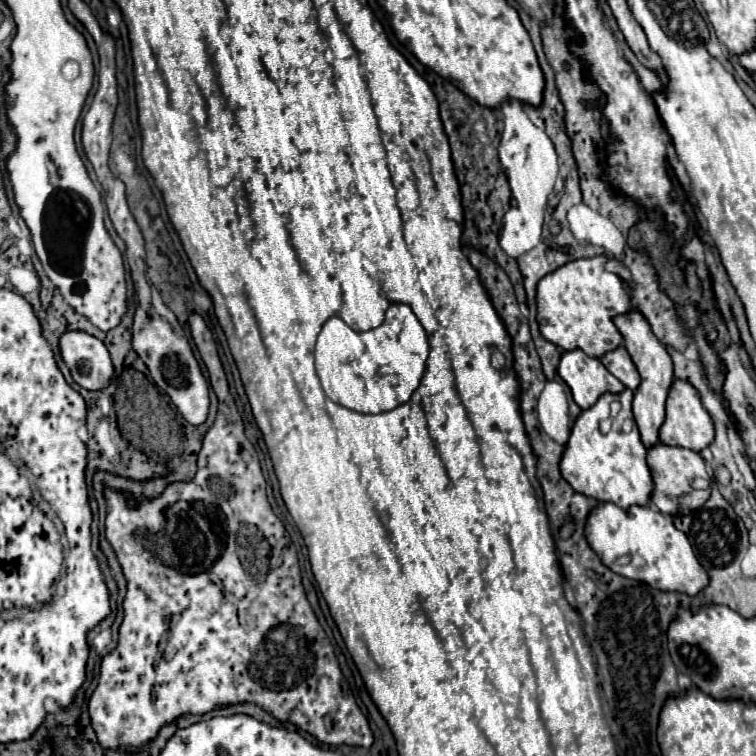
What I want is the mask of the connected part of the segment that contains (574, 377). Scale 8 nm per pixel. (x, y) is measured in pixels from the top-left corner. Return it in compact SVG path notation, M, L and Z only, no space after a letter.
M566 351L558 365L560 377L570 387L580 409L592 407L602 393L622 393L624 385L602 365L600 359L588 357L584 351Z

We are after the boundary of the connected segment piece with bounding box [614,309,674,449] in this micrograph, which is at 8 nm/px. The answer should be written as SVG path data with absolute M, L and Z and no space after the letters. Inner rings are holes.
M632 309L626 315L618 315L614 317L614 325L620 329L620 333L624 335L624 347L630 353L634 365L638 367L638 373L642 377L640 387L634 391L634 419L636 425L640 429L640 437L646 449L650 449L652 445L658 443L658 431L664 423L664 403L668 397L668 389L674 381L674 373L672 373L672 359L666 351L664 345L660 345L660 341L656 341L654 333L648 329L648 321L644 321L642 313Z

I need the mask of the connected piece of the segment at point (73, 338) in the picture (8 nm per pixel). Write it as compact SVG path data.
M84 331L62 333L60 355L72 379L88 391L104 389L114 375L110 353L104 343Z

